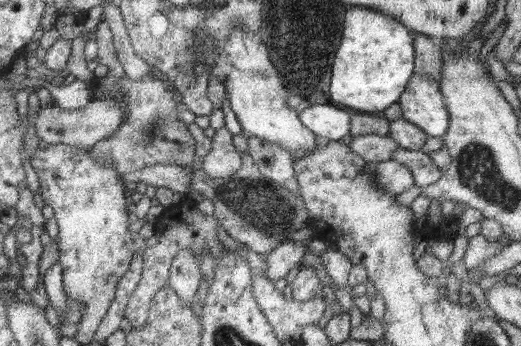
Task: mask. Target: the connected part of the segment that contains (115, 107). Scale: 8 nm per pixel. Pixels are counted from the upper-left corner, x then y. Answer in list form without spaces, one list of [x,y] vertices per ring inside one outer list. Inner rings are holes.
[[[110,97],[105,100],[91,99],[84,107],[66,110],[54,105],[52,107],[40,108],[37,113],[28,116],[29,123],[34,125],[37,136],[47,145],[68,144],[89,149],[100,140],[114,136],[123,121],[123,110],[116,100]]]

